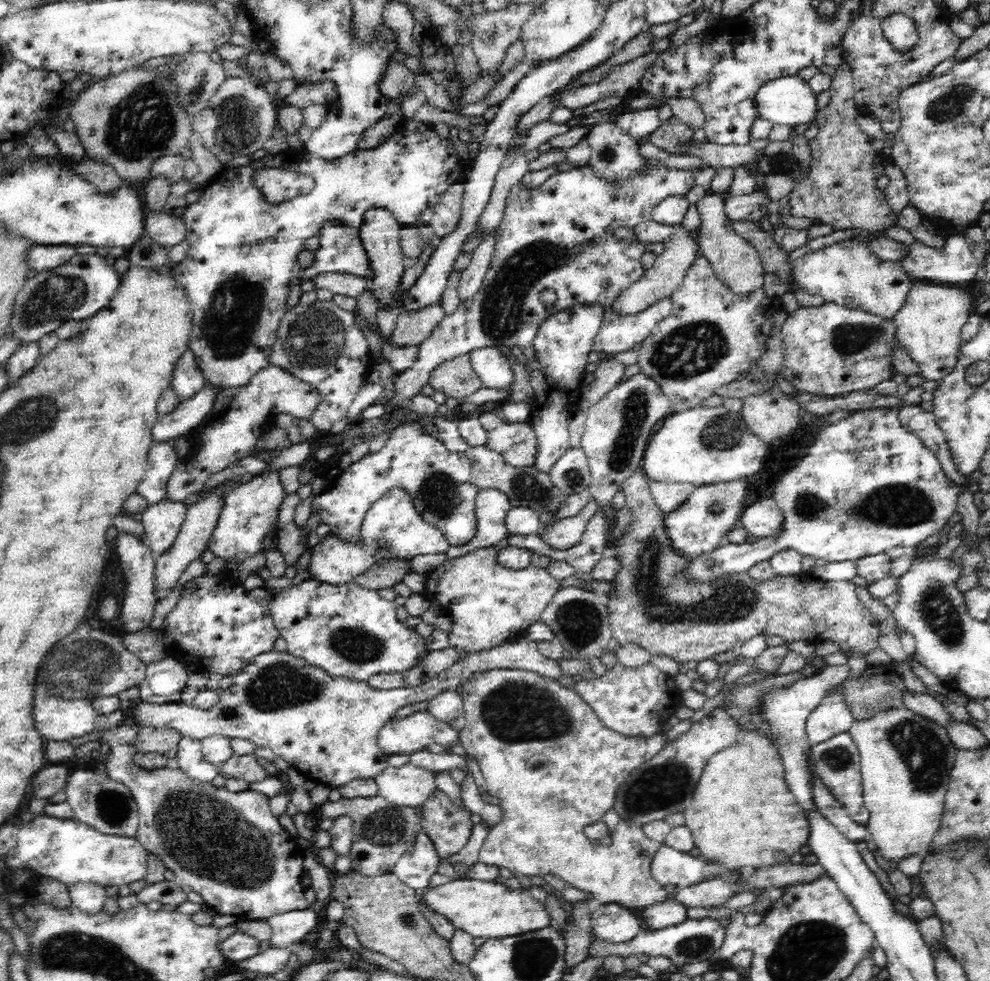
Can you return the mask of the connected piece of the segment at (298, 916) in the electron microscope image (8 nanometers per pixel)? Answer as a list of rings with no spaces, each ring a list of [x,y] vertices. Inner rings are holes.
[[[304,908],[266,918],[272,927],[270,947],[288,948],[294,943],[299,943],[319,923],[322,915],[314,913],[310,908]]]

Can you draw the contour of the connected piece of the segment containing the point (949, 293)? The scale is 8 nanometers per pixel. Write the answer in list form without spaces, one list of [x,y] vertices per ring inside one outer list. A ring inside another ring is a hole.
[[[914,281],[903,305],[891,319],[896,327],[894,336],[897,344],[914,360],[915,374],[923,376],[926,381],[941,381],[953,371],[963,345],[961,329],[968,322],[973,309],[970,293],[943,283]]]

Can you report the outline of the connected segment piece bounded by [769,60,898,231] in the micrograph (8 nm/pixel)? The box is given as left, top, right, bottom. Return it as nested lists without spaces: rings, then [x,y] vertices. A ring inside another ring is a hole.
[[[845,60],[841,65],[836,66],[832,75],[831,100],[825,108],[817,112],[819,125],[818,134],[809,141],[810,145],[810,166],[802,168],[798,166],[797,159],[791,153],[778,154],[772,157],[772,170],[769,174],[791,175],[796,179],[796,186],[790,198],[787,211],[793,218],[806,217],[814,220],[815,224],[828,224],[834,230],[860,229],[878,231],[897,226],[898,216],[894,214],[888,204],[885,192],[878,189],[878,178],[884,174],[884,165],[887,154],[885,151],[878,151],[872,148],[871,140],[855,121],[859,108],[854,100],[853,74],[849,64]]]

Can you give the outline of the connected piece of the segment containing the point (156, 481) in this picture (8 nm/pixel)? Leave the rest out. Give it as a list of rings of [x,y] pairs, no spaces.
[[[168,440],[153,442],[149,451],[148,466],[142,482],[137,484],[136,493],[143,496],[151,505],[166,499],[168,479],[183,459],[178,457],[178,453]]]

